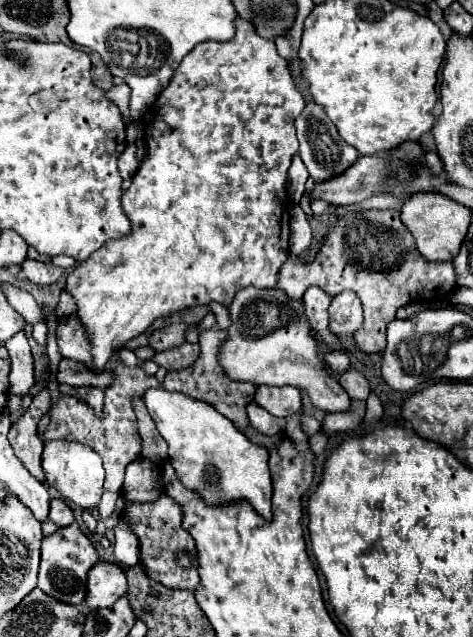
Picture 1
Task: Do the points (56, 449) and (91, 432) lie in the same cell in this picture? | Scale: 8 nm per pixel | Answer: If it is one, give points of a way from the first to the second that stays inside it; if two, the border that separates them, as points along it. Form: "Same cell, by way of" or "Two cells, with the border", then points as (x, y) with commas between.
Two cells, with the border (43, 441), (67, 440), (79, 442), (89, 446), (96, 454), (99, 454), (99, 457), (103, 460), (105, 482), (97, 508)

